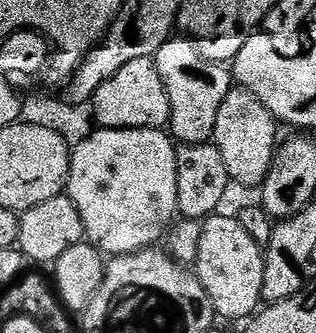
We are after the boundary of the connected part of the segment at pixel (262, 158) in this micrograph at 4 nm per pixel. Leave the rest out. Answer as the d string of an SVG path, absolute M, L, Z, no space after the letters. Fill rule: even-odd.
M233 87L229 95L225 95L225 103L221 103L221 111L217 111L213 144L217 151L221 151L225 171L236 186L244 185L247 189L253 188L254 185L254 189L262 186L274 163L277 142L280 140L278 128L280 129L280 126L269 107L265 107L265 103L261 103L261 99L253 95L253 91Z

